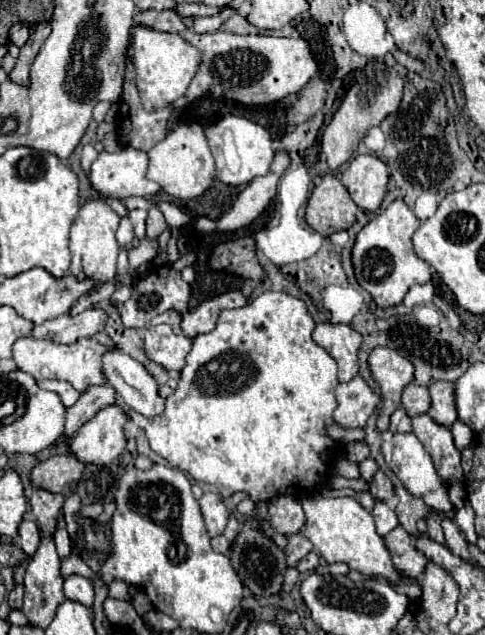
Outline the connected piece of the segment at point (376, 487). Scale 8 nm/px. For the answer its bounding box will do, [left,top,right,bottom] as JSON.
[369,470,393,502]

